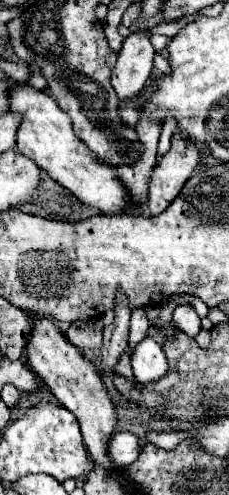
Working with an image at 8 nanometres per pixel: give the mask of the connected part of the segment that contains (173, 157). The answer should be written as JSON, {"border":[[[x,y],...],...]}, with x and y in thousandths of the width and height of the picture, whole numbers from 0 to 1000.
{"border":[[[786,271],[751,275],[742,303],[707,315],[699,331],[664,347],[655,384],[646,384],[646,424],[664,436],[716,428],[742,408],[777,396],[803,368],[838,356],[838,343],[865,335],[873,303],[821,279]]]}

